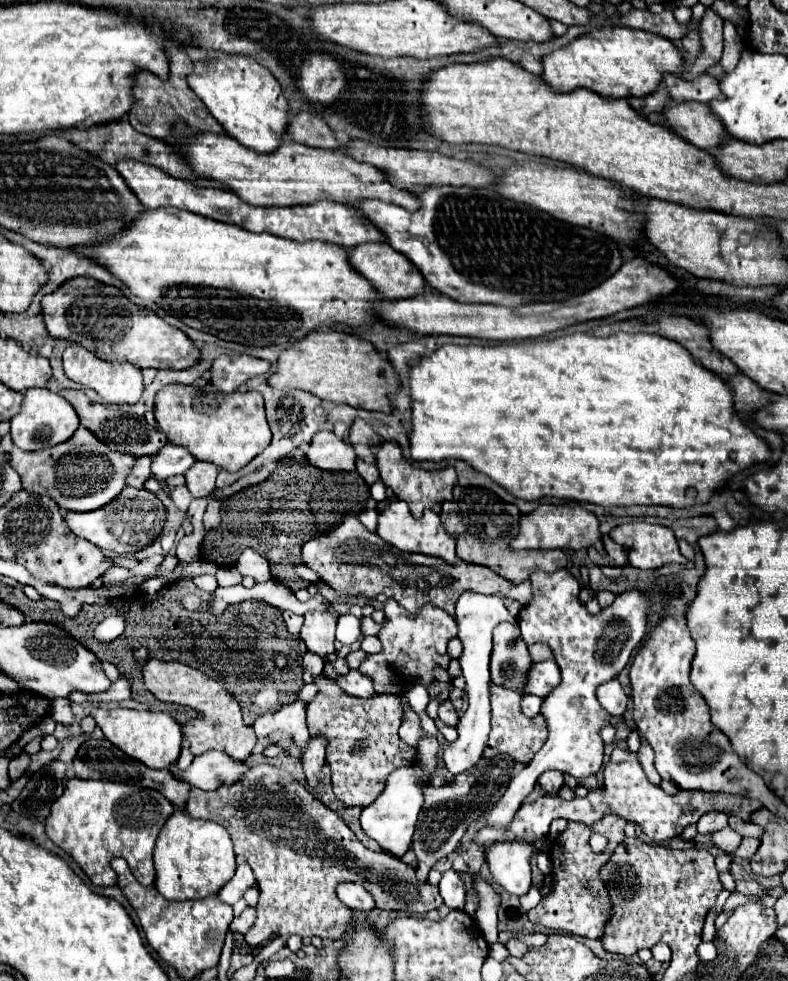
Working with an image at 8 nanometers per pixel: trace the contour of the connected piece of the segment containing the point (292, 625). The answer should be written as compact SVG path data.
M283 609L281 613L283 613L283 619L285 619L285 625L287 625L289 633L291 635L297 635L301 631L301 627L303 627L303 617L301 615L295 615L295 613L287 611L287 609Z

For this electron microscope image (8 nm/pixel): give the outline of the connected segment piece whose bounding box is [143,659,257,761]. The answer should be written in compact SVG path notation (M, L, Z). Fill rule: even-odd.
M159 659L147 661L147 665L143 667L143 679L145 679L145 689L151 691L159 701L183 703L199 713L195 725L185 725L185 735L191 739L193 755L201 755L209 749L217 749L217 751L225 751L235 761L245 761L253 753L253 747L257 743L255 731L251 725L243 723L239 703L219 683L215 683L201 671L195 671L183 663L165 663ZM211 719L219 719L219 723L213 727Z

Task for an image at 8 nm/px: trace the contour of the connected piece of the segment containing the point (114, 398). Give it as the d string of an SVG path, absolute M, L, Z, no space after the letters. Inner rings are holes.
M71 343L63 353L63 369L71 381L81 383L83 387L97 391L105 403L129 403L129 405L133 405L139 401L139 397L143 393L143 377L141 377L139 367L135 367L131 363L103 361L95 353L87 351L85 347L75 345L75 343Z

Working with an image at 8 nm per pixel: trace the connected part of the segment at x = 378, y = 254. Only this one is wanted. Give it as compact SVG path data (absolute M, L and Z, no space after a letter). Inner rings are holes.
M361 243L353 249L349 249L349 263L351 267L363 275L379 295L383 295L385 299L407 299L411 295L419 295L425 289L425 281L419 275L419 271L415 269L415 265L401 255L399 251L395 251L393 247L389 247L389 243Z

